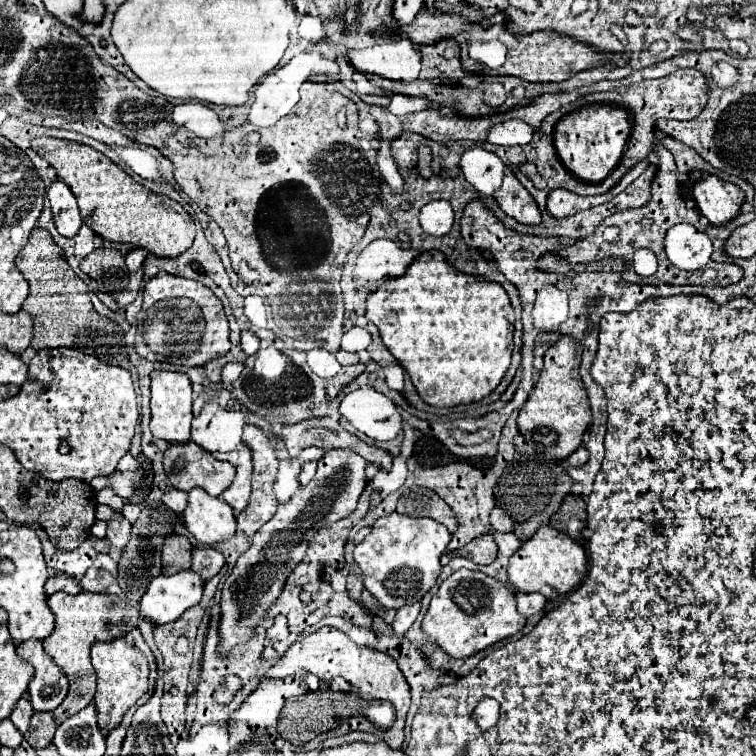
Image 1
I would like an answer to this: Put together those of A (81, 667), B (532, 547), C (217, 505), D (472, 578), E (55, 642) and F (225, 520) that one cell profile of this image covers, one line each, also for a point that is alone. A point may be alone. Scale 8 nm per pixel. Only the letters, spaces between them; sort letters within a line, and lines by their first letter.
A E
B
C F
D

